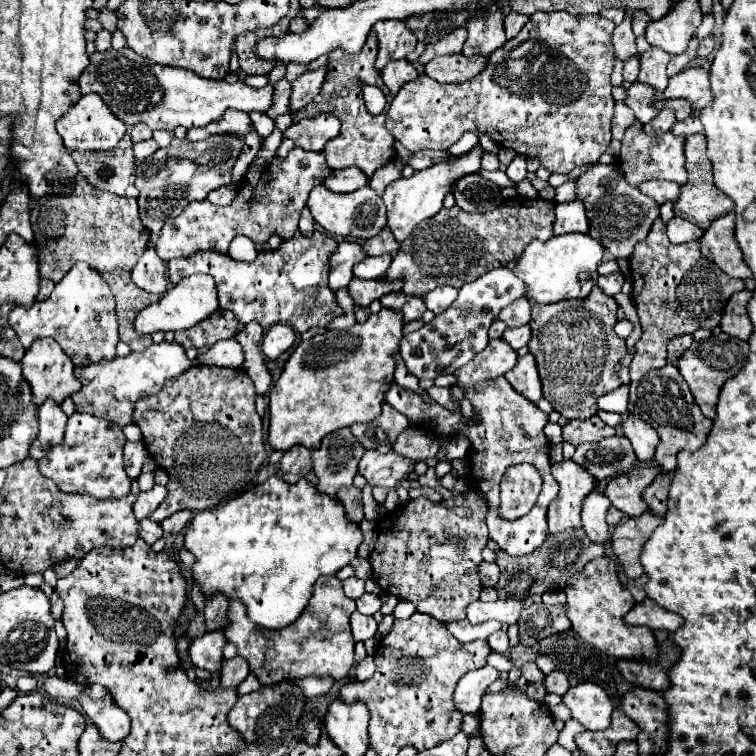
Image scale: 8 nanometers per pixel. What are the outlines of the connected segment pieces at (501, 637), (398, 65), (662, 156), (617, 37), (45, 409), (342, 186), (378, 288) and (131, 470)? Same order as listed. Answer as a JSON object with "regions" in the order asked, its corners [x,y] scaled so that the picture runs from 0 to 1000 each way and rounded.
{"regions":[[[[664,833],[648,839],[648,841],[646,841],[646,852],[648,852],[651,862],[659,862],[659,865],[672,862],[672,841],[669,841]]],[[[524,79],[524,82],[516,82],[513,87],[508,87],[508,93],[503,95],[505,98],[505,106],[511,111],[511,116],[516,119],[516,124],[521,127],[537,108],[548,106],[553,101],[550,90],[540,82],[540,79]]],[[[841,161],[831,169],[825,185],[823,185],[823,201],[820,201],[820,220],[825,222],[828,238],[836,246],[844,246],[854,238],[889,238],[894,243],[910,241],[907,222],[905,222],[905,180],[892,180],[889,175],[881,175],[876,180],[860,183],[849,175],[849,164]]],[[[825,24],[825,29],[820,34],[815,34],[812,45],[810,45],[810,63],[812,63],[812,77],[828,82],[831,77],[844,74],[841,66],[841,48],[836,42],[836,24]]],[[[63,529],[50,540],[50,553],[53,553],[53,574],[40,593],[40,603],[48,608],[58,606],[69,590],[85,582],[85,561],[90,550],[74,532]]],[[[452,222],[452,225],[442,225],[434,235],[429,235],[426,241],[434,251],[447,254],[447,257],[458,257],[458,254],[468,254],[479,246],[487,243],[487,235],[481,233],[479,225],[471,222]]],[[[466,368],[466,373],[460,376],[460,386],[463,386],[463,392],[466,392],[466,397],[468,397],[471,405],[487,407],[495,397],[503,397],[508,389],[526,386],[529,378],[532,378],[529,370],[511,373],[508,368],[497,368],[497,370]]],[[[167,585],[167,590],[164,590],[164,619],[167,619],[167,627],[172,630],[172,635],[183,632],[193,606],[196,606],[196,595],[193,595],[190,585]]]]}

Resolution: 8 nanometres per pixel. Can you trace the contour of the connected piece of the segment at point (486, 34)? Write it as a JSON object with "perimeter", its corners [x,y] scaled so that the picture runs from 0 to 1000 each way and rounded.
{"perimeter":[[[651,16],[643,24],[640,21],[624,21],[616,32],[619,53],[614,58],[611,71],[624,74],[646,74],[653,66],[659,66],[667,56],[667,32],[664,32],[664,16]]]}

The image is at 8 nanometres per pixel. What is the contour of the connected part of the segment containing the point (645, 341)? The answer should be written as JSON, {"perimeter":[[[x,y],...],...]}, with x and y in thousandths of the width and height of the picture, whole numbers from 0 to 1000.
{"perimeter":[[[868,288],[868,294],[862,296],[857,315],[852,315],[849,320],[841,323],[839,336],[833,341],[833,365],[836,365],[836,394],[841,399],[841,410],[844,410],[844,421],[847,421],[847,431],[849,431],[849,444],[841,452],[841,468],[839,468],[836,484],[833,484],[836,503],[847,503],[860,489],[868,489],[881,481],[878,479],[881,476],[881,455],[892,444],[918,442],[926,434],[939,434],[939,437],[947,434],[952,429],[952,421],[955,421],[963,394],[971,386],[984,384],[981,370],[963,368],[958,360],[952,360],[944,352],[944,347],[937,347],[934,341],[929,341],[926,320],[889,323],[881,312],[881,296],[873,288]]]}

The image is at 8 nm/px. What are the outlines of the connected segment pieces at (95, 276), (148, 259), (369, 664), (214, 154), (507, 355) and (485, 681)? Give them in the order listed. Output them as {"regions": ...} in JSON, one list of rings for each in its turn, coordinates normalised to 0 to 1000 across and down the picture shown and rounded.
{"regions":[[[[111,347],[93,354],[93,360],[71,378],[63,397],[48,399],[37,410],[19,407],[11,426],[32,460],[40,460],[40,455],[50,447],[71,447],[98,484],[116,484],[122,479],[153,474],[156,423],[151,389],[138,368],[132,368],[132,362]]],[[[196,325],[193,333],[180,347],[180,352],[175,357],[175,373],[193,386],[204,386],[204,389],[220,386],[220,378],[222,378],[220,352],[209,341],[204,325]]],[[[484,868],[479,876],[474,876],[474,878],[471,878],[468,897],[471,897],[474,902],[481,902],[481,899],[492,897],[495,886],[497,886],[497,881],[495,881],[495,876],[492,876],[492,868]]],[[[283,177],[265,188],[241,185],[233,193],[233,183],[225,193],[206,198],[190,214],[180,220],[180,249],[185,251],[185,288],[201,307],[212,310],[220,291],[238,283],[238,270],[270,265],[278,251],[307,241],[307,220],[315,212],[323,193],[323,183],[312,177]]],[[[648,450],[646,458],[614,484],[614,489],[603,489],[603,505],[608,508],[630,508],[640,503],[653,503],[680,487],[685,476],[683,463],[677,463],[667,450]]],[[[640,881],[640,884],[614,892],[608,897],[608,902],[601,913],[601,923],[598,923],[603,939],[608,939],[611,944],[632,942],[638,918],[653,899],[659,899],[659,889],[651,881]]]]}

